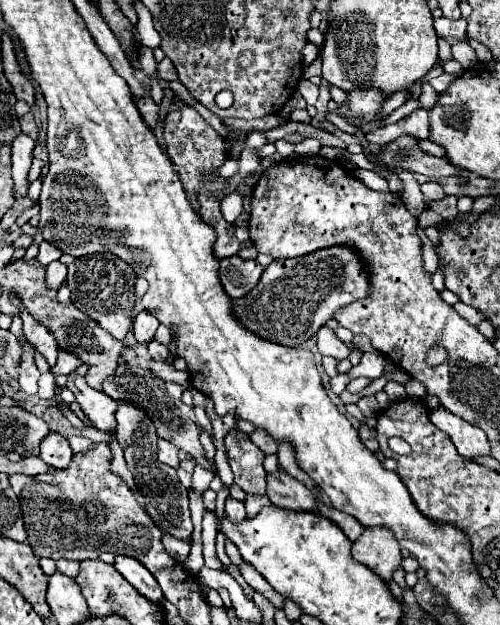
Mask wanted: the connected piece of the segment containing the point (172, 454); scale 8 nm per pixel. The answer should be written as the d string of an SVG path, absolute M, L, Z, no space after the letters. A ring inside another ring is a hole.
M158 440L158 460L160 462L164 462L164 464L168 464L168 466L172 466L172 468L176 468L178 466L178 448L176 446L172 446L168 440Z

